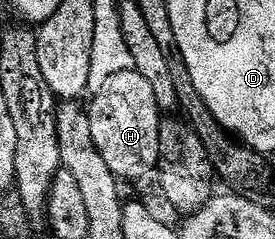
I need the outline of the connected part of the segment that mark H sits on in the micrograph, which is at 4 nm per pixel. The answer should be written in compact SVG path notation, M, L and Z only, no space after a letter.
M134 68L118 72L118 76L110 76L91 97L92 107L89 105L86 110L90 132L98 152L102 152L102 160L110 164L110 172L117 179L125 180L144 178L151 170L155 171L160 161L162 111L156 102L154 88L146 84L146 76Z

